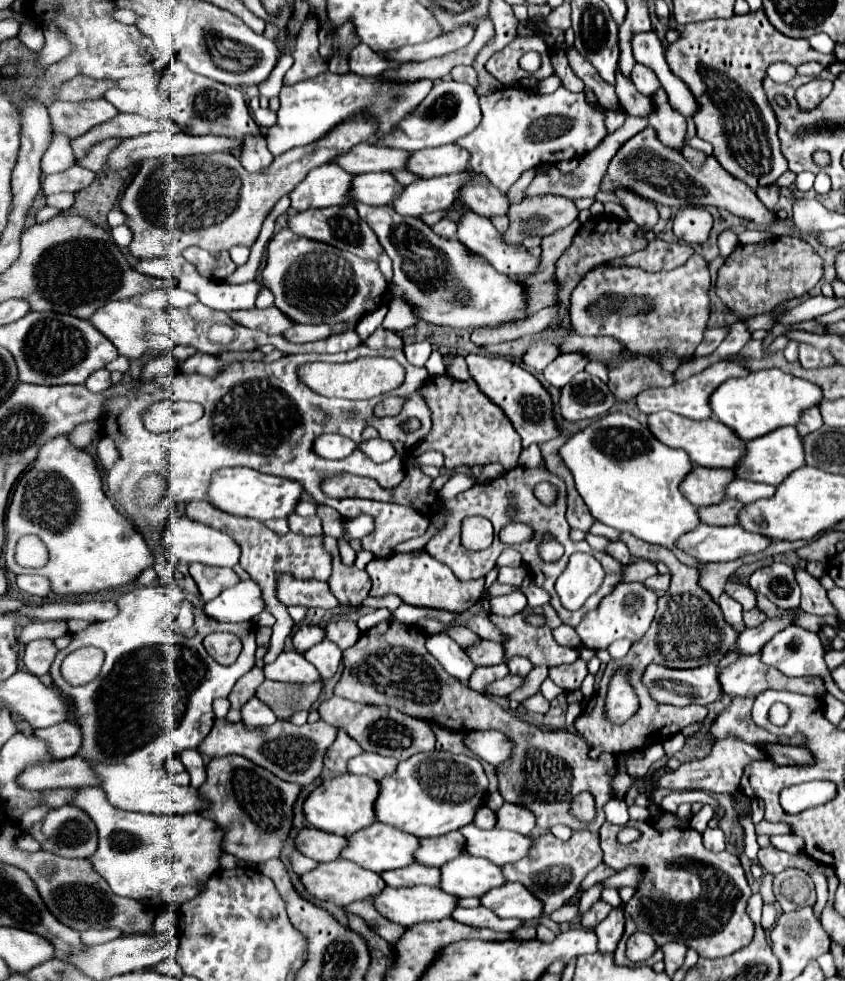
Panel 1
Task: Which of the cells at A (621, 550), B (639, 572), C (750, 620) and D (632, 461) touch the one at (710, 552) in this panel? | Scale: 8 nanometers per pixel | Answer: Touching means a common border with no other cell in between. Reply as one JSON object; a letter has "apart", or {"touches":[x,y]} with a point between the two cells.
{"A":"apart","B":"apart","C":"apart","D":{"touches":[687,551]}}

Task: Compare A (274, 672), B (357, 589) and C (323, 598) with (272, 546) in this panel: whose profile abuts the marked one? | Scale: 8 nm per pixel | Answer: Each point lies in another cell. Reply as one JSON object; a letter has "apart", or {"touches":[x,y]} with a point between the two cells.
{"A":{"touches":[275,659]},"B":{"touches":[331,565]},"C":{"touches":[297,578]}}

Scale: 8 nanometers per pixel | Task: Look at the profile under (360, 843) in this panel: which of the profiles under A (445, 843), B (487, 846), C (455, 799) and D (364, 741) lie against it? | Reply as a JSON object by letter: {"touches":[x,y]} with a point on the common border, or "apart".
{"A":{"touches":[417,849]},"B":"apart","C":{"touches":[400,828]},"D":"apart"}

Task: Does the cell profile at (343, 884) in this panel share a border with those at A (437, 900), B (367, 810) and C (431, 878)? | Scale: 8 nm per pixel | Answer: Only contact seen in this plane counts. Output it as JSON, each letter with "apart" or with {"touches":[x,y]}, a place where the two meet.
{"A":{"touches":[380,892]},"B":"apart","C":{"touches":[383,879]}}

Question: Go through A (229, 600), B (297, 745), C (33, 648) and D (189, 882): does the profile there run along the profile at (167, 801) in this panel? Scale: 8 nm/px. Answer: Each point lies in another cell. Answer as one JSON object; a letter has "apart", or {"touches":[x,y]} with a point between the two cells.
{"A":{"touches":[223,621]},"B":{"touches":[208,733]},"C":{"touches":[53,661]},"D":{"touches":[115,805]}}

